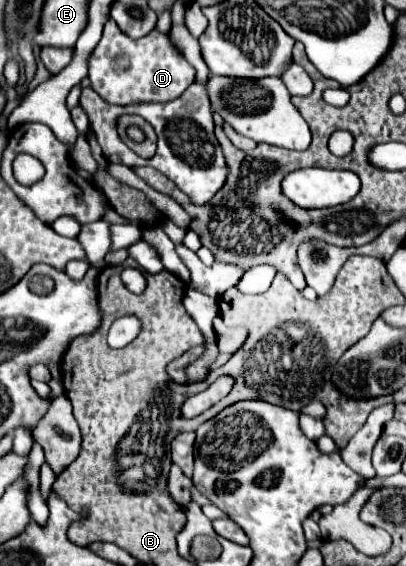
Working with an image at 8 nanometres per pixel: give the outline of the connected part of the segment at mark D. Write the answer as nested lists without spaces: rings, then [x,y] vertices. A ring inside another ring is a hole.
[[[109,18],[103,36],[89,56],[91,88],[109,104],[127,106],[137,102],[169,102],[179,98],[195,80],[195,68],[173,48],[167,34],[151,30],[147,36],[133,40],[119,30]]]

